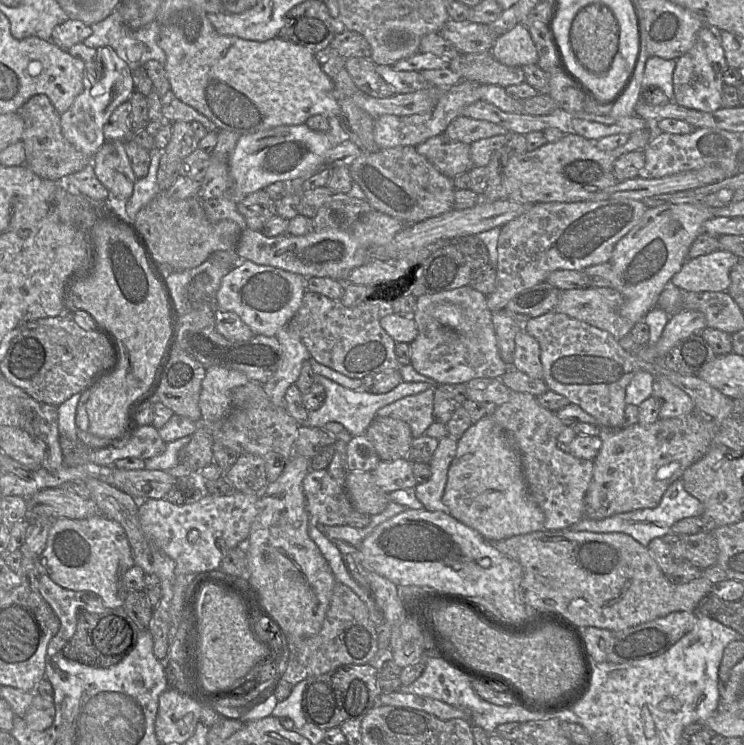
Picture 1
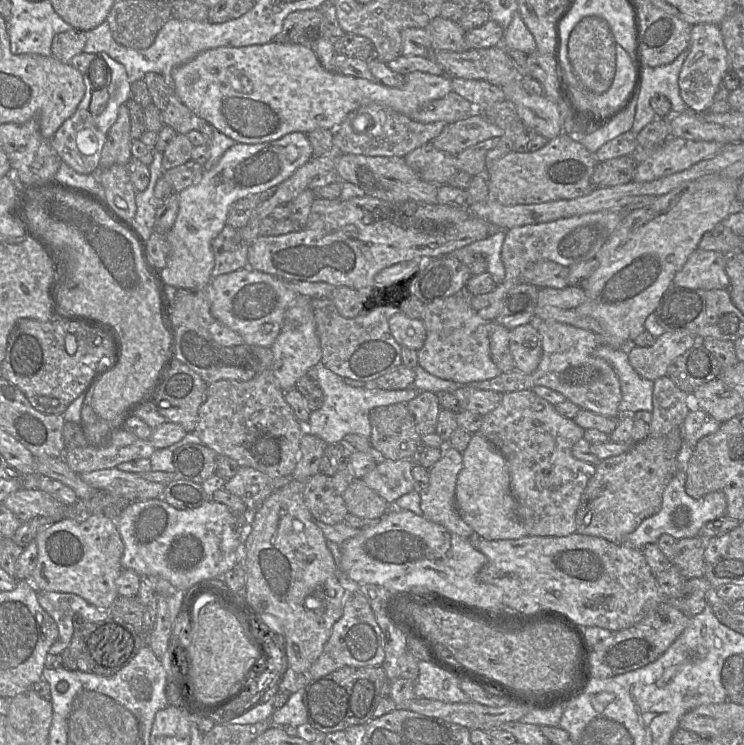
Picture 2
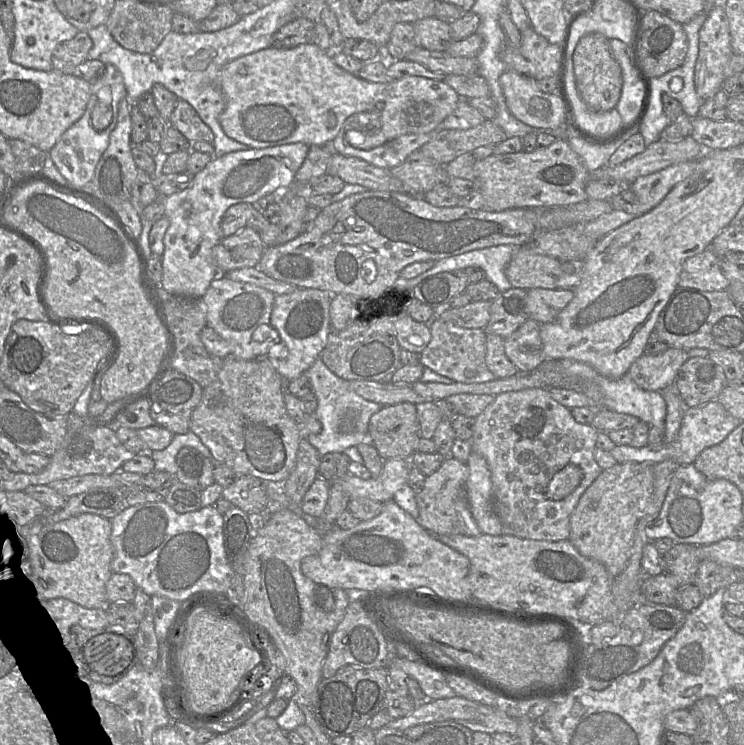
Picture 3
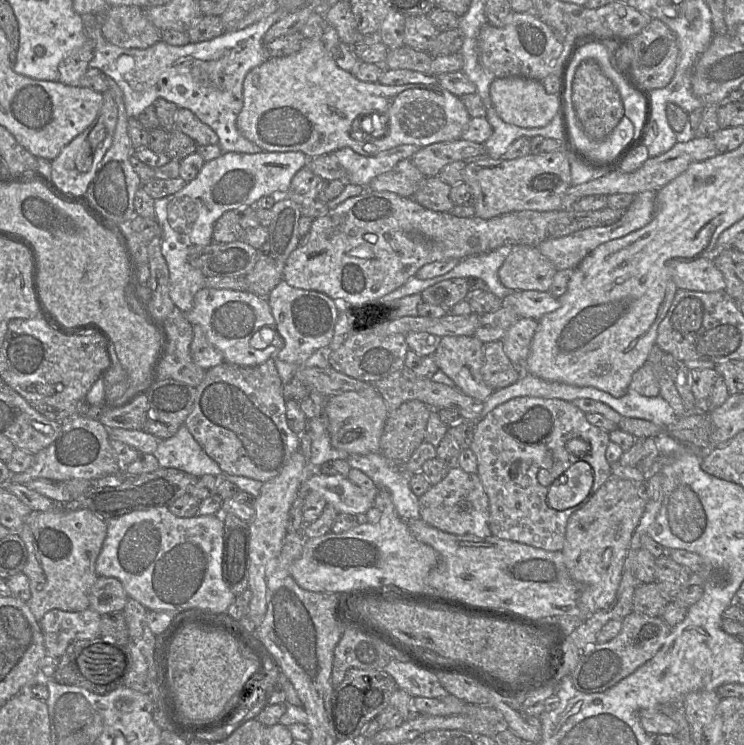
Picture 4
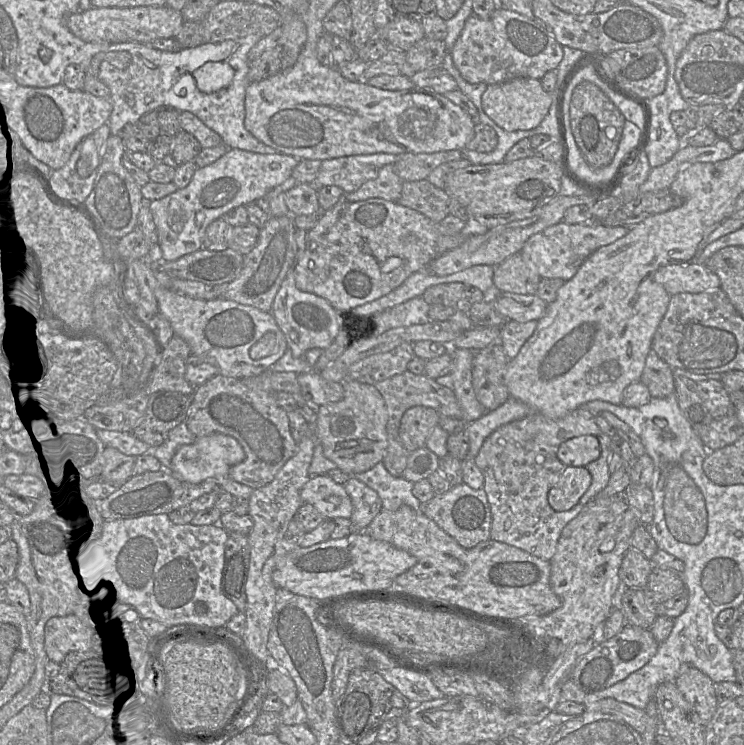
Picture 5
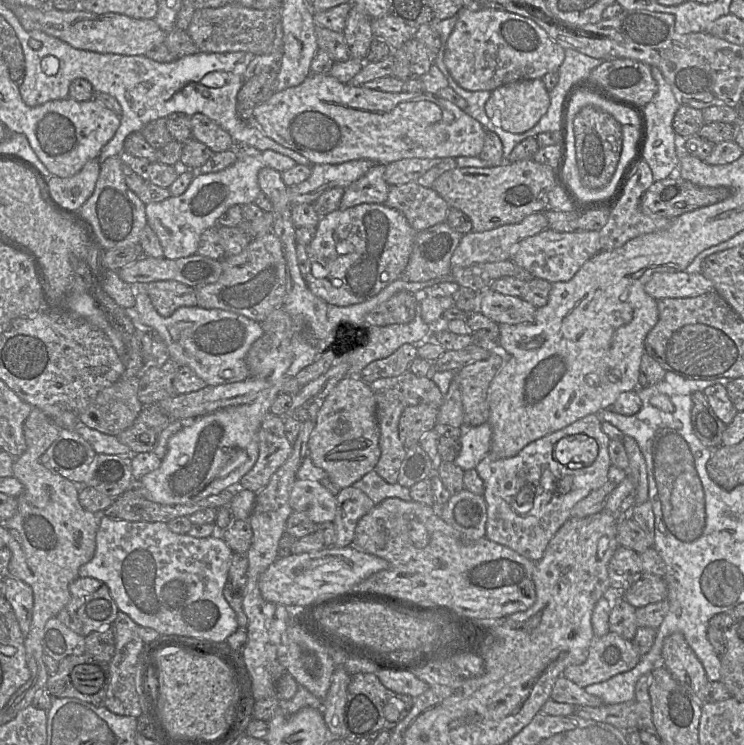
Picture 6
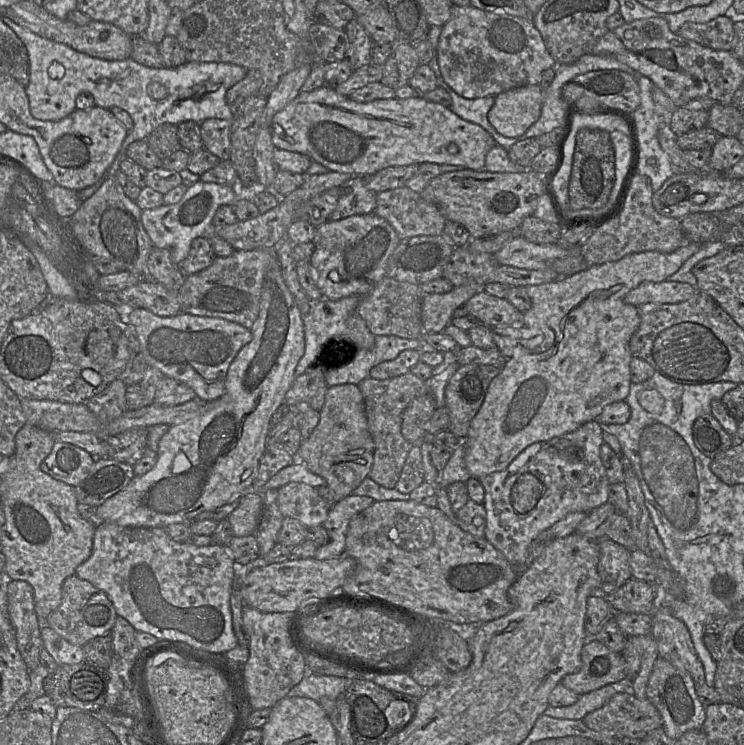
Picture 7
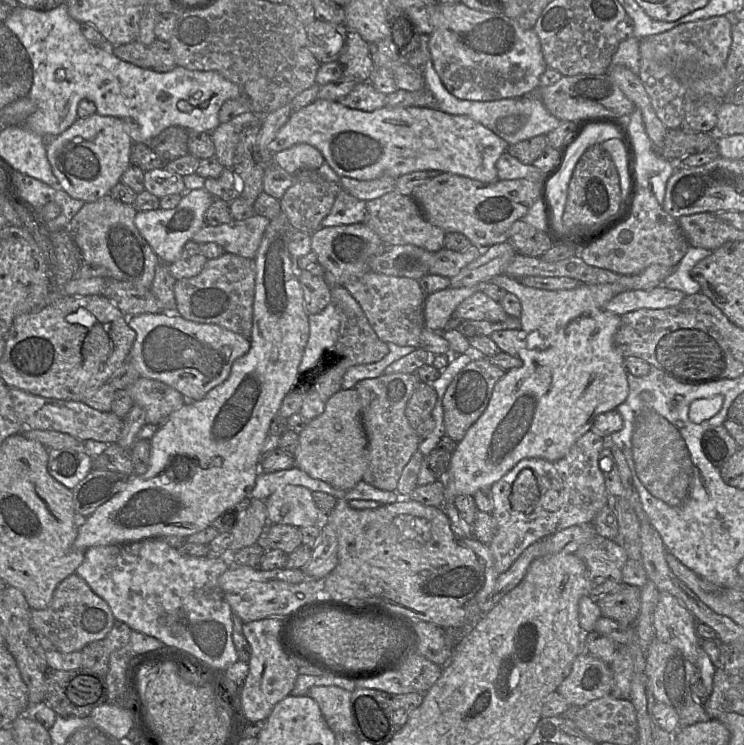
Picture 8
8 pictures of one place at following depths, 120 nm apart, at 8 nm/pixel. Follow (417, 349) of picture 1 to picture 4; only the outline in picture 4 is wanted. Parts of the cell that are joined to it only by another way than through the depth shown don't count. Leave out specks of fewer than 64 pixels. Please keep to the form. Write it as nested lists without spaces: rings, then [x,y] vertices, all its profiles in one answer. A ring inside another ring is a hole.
[[[444,336],[432,355],[439,370],[446,374],[462,393],[484,402],[493,391],[483,380],[484,343],[473,336]]]

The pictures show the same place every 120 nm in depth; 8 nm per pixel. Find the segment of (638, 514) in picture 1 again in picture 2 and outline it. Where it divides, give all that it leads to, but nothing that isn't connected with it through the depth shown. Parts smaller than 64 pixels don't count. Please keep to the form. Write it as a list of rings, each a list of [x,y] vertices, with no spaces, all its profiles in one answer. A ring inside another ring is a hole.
[[[679,470],[666,486],[658,512],[645,518],[640,525],[626,537],[627,544],[642,549],[648,543],[656,543],[662,534],[669,534],[676,540],[697,537],[699,531],[707,522],[725,516],[727,501],[723,492],[714,491],[700,499],[694,499],[686,493],[685,482],[686,472]]]

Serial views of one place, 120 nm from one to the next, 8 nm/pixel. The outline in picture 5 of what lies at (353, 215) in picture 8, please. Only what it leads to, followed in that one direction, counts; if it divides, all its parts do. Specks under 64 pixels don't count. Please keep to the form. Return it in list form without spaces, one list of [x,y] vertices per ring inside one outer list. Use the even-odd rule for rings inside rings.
[[[393,164],[382,167],[375,179],[368,180],[356,191],[344,194],[349,202],[370,198],[382,198],[397,202],[401,195],[404,181],[396,174]]]

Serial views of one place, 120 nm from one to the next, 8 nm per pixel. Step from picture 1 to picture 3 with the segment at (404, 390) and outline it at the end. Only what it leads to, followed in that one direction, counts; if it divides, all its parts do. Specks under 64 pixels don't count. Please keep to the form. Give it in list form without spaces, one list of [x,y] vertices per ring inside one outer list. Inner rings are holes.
[[[320,357],[304,373],[309,377],[312,392],[317,398],[317,408],[313,415],[322,425],[318,434],[309,434],[306,439],[317,450],[320,457],[330,452],[344,452],[349,447],[367,441],[369,420],[384,406],[368,401],[352,391],[349,387],[349,381],[335,375]],[[347,418],[354,420],[354,426],[351,430],[344,430]]]

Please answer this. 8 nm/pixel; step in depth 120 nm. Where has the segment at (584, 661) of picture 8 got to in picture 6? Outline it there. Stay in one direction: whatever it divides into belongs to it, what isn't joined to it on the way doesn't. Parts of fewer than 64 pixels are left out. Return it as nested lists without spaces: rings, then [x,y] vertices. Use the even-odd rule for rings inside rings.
[[[608,632],[594,639],[584,663],[568,666],[563,676],[579,687],[586,688],[630,671],[641,657],[632,640],[615,632]]]

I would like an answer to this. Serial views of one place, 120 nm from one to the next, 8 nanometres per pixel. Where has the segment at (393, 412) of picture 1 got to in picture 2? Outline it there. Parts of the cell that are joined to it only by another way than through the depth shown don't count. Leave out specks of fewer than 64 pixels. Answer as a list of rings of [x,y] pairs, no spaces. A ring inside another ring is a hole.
[[[421,391],[407,403],[407,406],[414,416],[416,429],[420,436],[436,432],[441,407],[435,393]]]

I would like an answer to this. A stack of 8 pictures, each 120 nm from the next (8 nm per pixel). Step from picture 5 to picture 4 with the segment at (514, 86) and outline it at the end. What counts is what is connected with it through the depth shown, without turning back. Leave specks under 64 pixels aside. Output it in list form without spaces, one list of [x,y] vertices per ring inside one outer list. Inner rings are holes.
[[[526,77],[496,78],[490,84],[490,98],[499,117],[506,123],[522,128],[541,128],[558,113],[556,94],[548,94],[541,81]]]

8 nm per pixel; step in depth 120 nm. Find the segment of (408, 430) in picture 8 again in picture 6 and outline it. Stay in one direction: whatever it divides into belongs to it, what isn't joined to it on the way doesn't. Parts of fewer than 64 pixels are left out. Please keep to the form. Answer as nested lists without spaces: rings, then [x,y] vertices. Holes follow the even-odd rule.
[[[410,371],[395,376],[377,379],[370,384],[376,400],[376,418],[379,426],[380,458],[375,466],[376,473],[387,483],[398,483],[401,464],[406,456],[407,449],[399,438],[399,420],[406,407],[428,404],[439,408],[444,395],[430,377],[417,377]]]

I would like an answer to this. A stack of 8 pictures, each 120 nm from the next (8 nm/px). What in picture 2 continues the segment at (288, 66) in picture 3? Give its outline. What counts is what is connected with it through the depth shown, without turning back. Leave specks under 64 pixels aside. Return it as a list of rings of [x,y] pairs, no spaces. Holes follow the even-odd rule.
[[[276,40],[270,41],[266,44],[257,44],[244,47],[217,47],[210,50],[206,50],[198,54],[191,61],[180,65],[173,69],[172,76],[174,80],[174,94],[186,105],[194,114],[207,121],[210,125],[215,127],[218,131],[235,140],[237,143],[244,144],[259,144],[265,142],[272,142],[280,139],[286,134],[292,132],[303,132],[308,134],[315,129],[328,129],[335,130],[347,117],[347,115],[357,110],[362,106],[370,104],[380,104],[391,108],[392,110],[411,119],[414,112],[418,111],[425,104],[444,97],[449,92],[453,91],[451,78],[447,75],[436,76],[433,74],[415,71],[405,76],[405,83],[400,88],[393,88],[383,85],[378,81],[368,81],[361,78],[355,78],[352,76],[346,76],[338,71],[328,71],[319,62],[315,51],[311,48],[305,47],[299,44],[287,44],[281,43]]]

